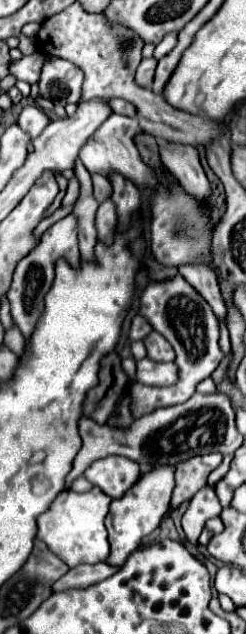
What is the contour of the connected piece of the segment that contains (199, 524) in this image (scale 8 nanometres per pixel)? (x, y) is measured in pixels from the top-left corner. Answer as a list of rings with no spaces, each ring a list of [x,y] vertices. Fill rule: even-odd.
[[[204,486],[188,504],[188,510],[182,516],[182,528],[186,532],[186,540],[196,546],[198,536],[206,524],[206,520],[220,516],[222,506],[216,498],[216,492],[212,486]]]

